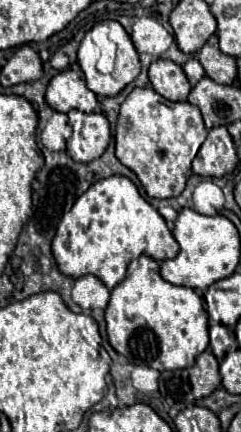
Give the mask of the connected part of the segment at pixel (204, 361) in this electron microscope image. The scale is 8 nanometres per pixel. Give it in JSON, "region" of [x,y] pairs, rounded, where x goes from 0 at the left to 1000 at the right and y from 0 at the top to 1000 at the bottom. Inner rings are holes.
{"region":[[[842,815],[809,829],[809,843],[784,852],[784,884],[793,884],[793,912],[817,926],[867,917],[884,903],[917,894],[909,838],[876,815]]]}

